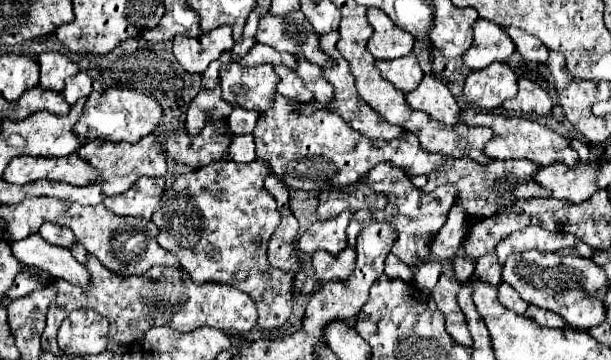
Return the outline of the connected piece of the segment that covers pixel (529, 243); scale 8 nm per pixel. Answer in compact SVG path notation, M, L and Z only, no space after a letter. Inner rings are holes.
M528 226L526 230L518 230L498 242L496 254L500 264L506 262L506 258L512 252L526 252L526 250L538 250L538 252L564 252L572 248L576 238L566 232L548 232L540 226Z

